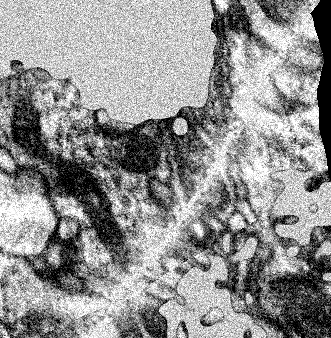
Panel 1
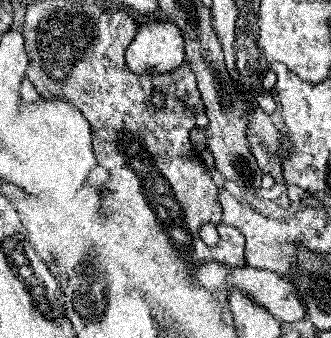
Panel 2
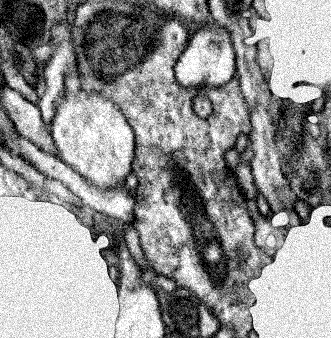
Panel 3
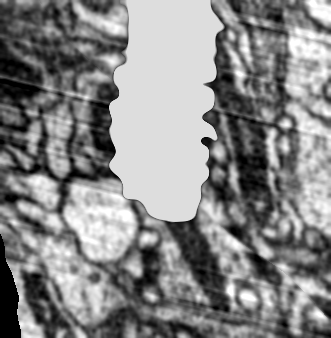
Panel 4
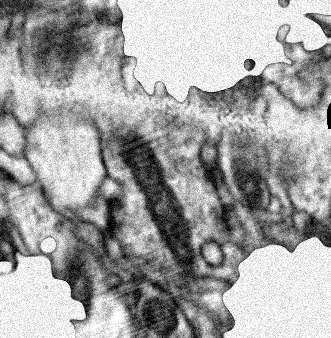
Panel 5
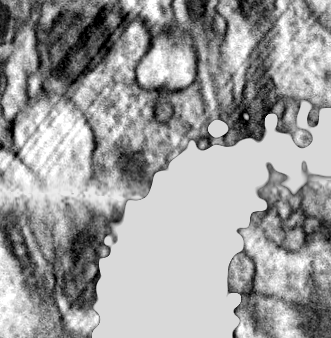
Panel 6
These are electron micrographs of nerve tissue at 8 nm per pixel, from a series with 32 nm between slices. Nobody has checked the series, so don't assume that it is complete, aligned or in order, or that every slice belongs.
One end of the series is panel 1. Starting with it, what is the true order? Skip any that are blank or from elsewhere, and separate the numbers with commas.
1, 4, 5, 2, 6, 3

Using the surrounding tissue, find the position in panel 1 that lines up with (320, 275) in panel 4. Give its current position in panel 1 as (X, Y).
(302, 257)

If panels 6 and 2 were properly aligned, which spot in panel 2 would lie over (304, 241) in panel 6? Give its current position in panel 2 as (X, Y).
(290, 209)

